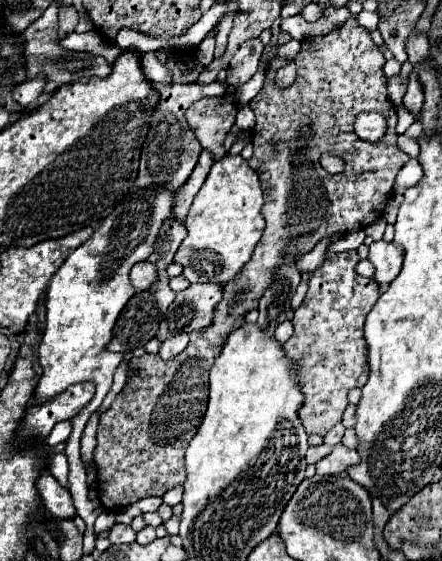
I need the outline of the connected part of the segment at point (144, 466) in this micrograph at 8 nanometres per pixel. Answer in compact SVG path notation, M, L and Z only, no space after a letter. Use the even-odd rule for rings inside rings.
M350 16L340 28L332 30L326 36L312 36L302 40L302 48L296 62L296 80L288 88L276 86L276 74L286 64L284 58L272 58L266 70L264 88L250 100L250 108L256 114L256 126L252 134L254 154L248 164L256 170L262 182L264 192L264 236L260 238L250 262L224 286L224 296L214 308L212 324L190 332L190 344L184 352L170 360L162 360L158 354L142 354L140 358L130 360L128 380L122 392L116 396L112 406L100 416L96 448L94 448L94 464L98 470L98 494L100 502L110 512L120 512L122 508L148 498L148 496L164 496L166 490L178 486L186 478L184 470L184 452L188 448L188 440L196 434L202 424L202 416L206 412L208 402L208 370L212 368L216 356L222 352L228 334L234 328L244 324L244 316L258 308L258 300L274 280L274 270L282 260L298 260L306 252L310 252L318 240L326 236L334 236L338 232L354 232L362 230L374 220L378 220L386 208L388 198L392 196L392 186L398 170L410 160L396 146L396 108L386 92L386 78L382 74L382 64L386 62L380 48L372 42L372 36L366 28L362 28L354 16ZM362 112L380 112L388 120L386 134L380 142L366 142L354 134L354 120ZM322 154L336 154L344 162L344 172L340 174L324 174L326 170L320 164Z

